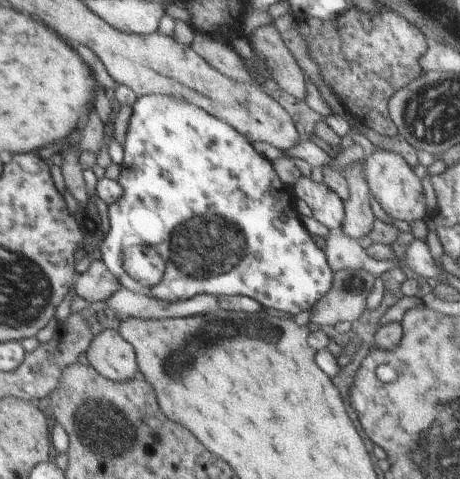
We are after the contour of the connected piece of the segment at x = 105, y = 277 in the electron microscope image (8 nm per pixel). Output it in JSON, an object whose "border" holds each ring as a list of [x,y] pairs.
{"border":[[[92,259],[90,267],[77,277],[73,291],[76,296],[92,304],[106,301],[121,287],[119,280],[101,260]]]}

